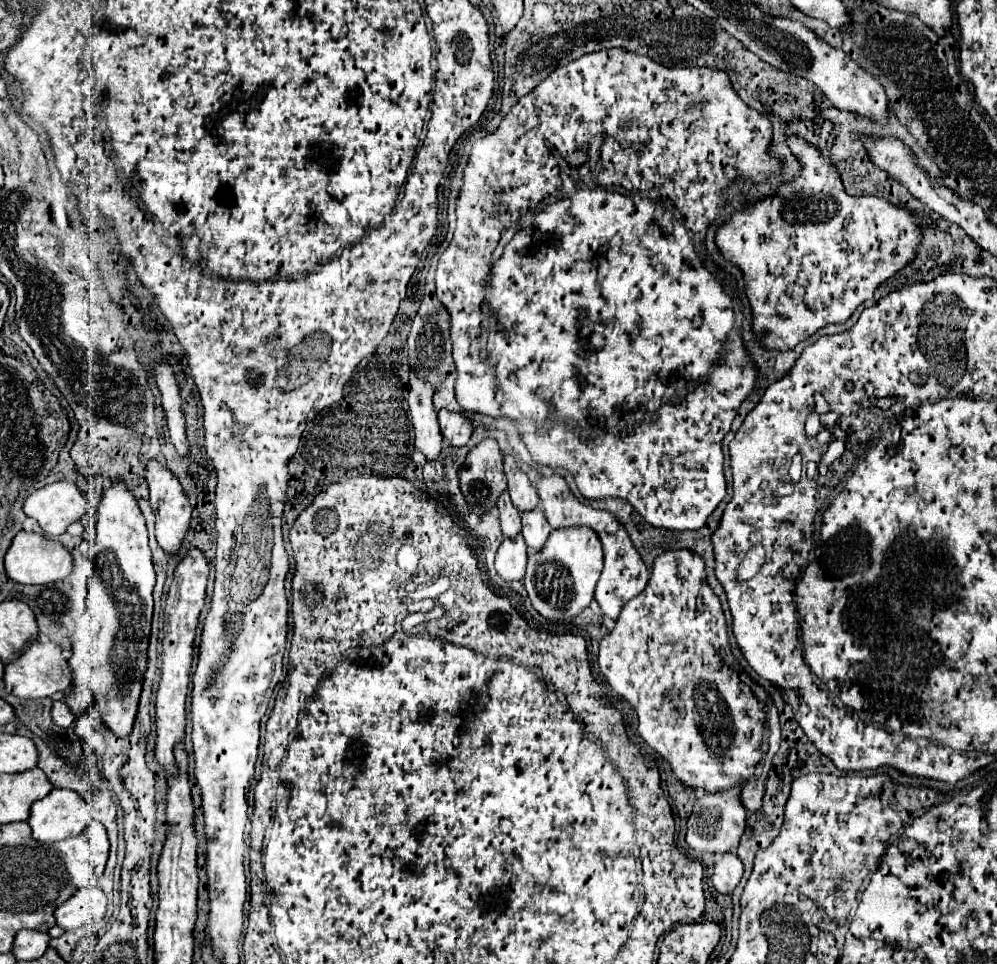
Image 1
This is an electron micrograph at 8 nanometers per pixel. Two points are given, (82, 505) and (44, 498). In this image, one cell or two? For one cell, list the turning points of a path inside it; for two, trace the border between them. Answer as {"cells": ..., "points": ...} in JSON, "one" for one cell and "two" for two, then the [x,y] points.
{"cells":"one","points":[[63,504]]}

